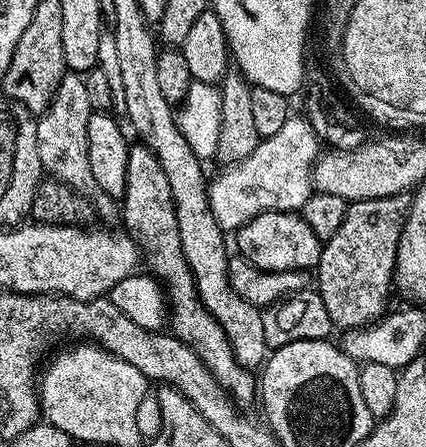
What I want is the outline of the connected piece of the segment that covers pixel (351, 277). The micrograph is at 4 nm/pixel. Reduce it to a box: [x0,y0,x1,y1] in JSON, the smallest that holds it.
[315,194,410,329]

